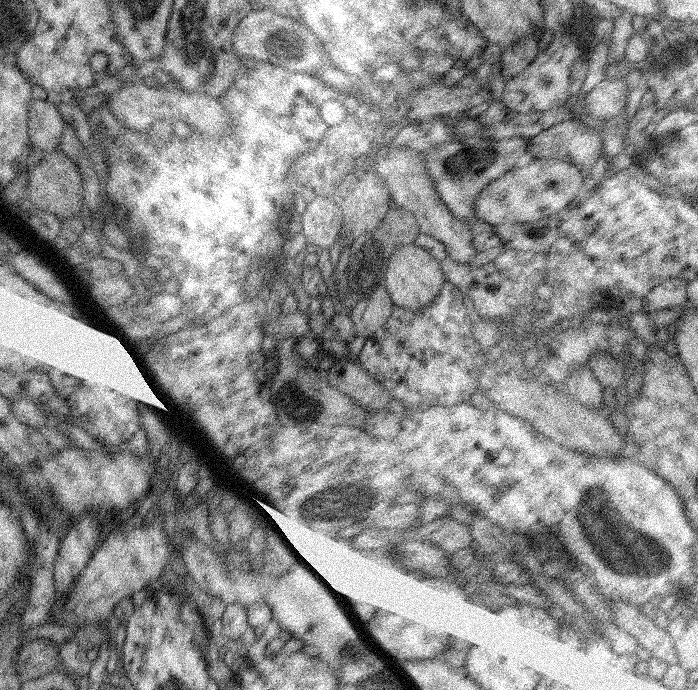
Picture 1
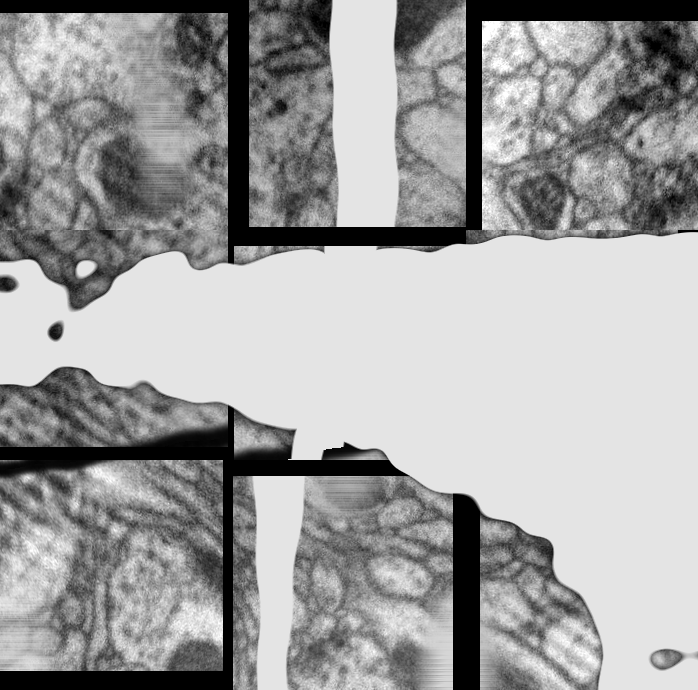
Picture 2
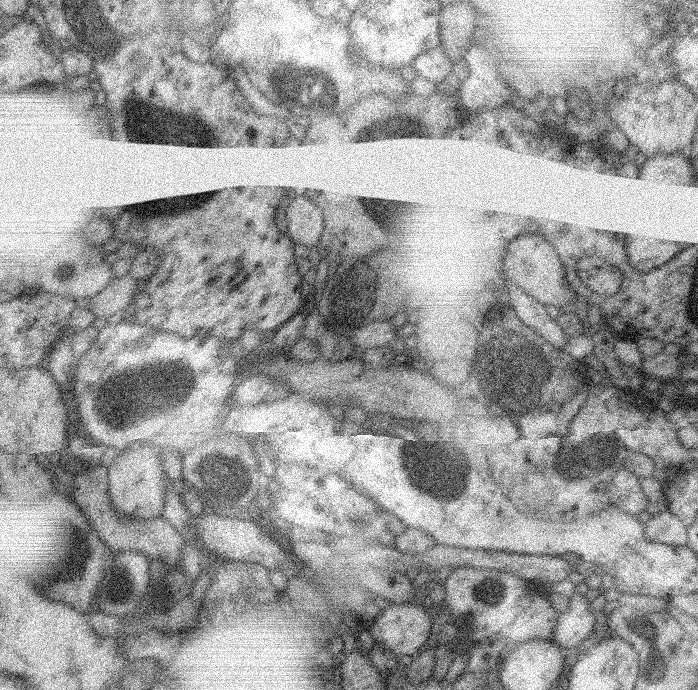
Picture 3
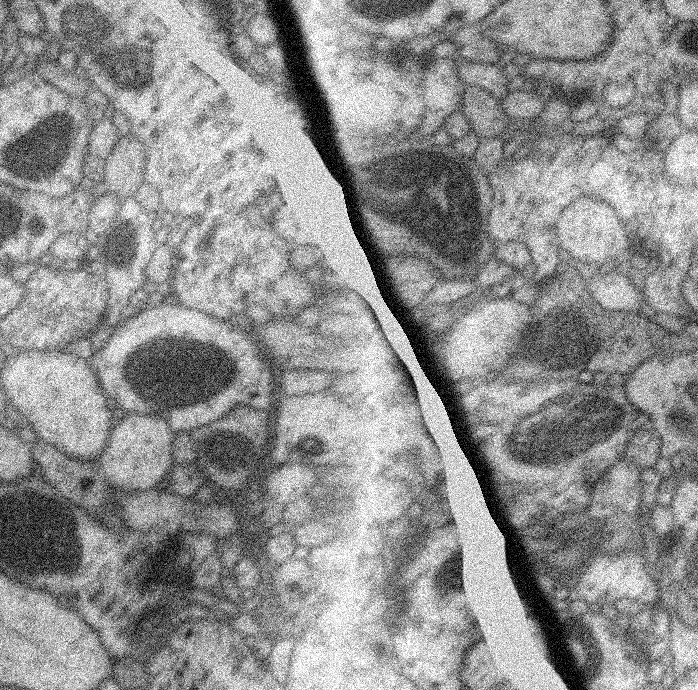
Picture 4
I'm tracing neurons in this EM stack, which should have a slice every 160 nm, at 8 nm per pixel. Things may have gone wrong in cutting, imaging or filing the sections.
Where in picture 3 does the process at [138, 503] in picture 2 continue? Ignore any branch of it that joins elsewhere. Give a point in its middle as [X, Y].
[93, 489]

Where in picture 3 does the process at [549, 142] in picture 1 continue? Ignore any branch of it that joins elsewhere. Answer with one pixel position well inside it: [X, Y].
[487, 88]

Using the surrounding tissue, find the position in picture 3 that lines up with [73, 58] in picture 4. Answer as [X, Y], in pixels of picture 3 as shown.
[72, 22]

